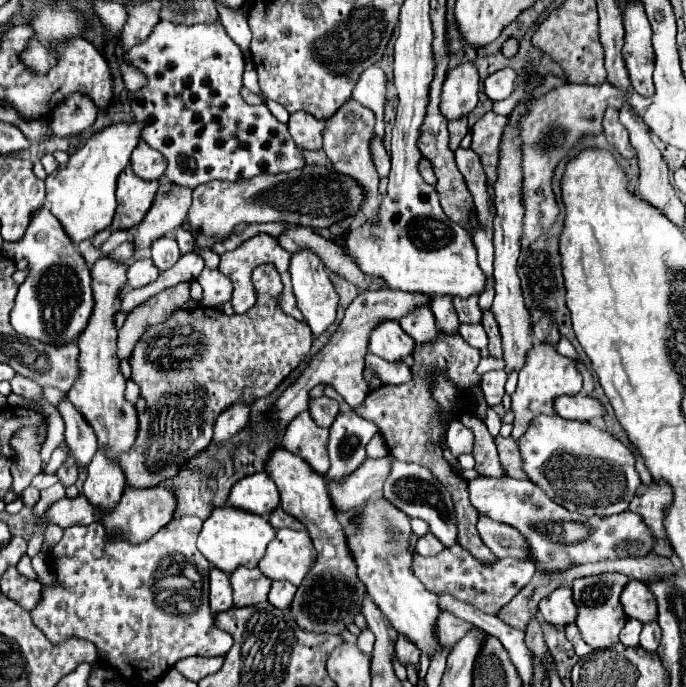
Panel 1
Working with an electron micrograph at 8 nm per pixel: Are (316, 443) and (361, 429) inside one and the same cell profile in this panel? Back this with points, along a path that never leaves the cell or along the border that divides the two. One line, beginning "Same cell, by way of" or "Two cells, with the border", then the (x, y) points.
Two cells, with the border (324, 475), (329, 470), (330, 467), (329, 455), (327, 455), (327, 441), (329, 440), (329, 429)

